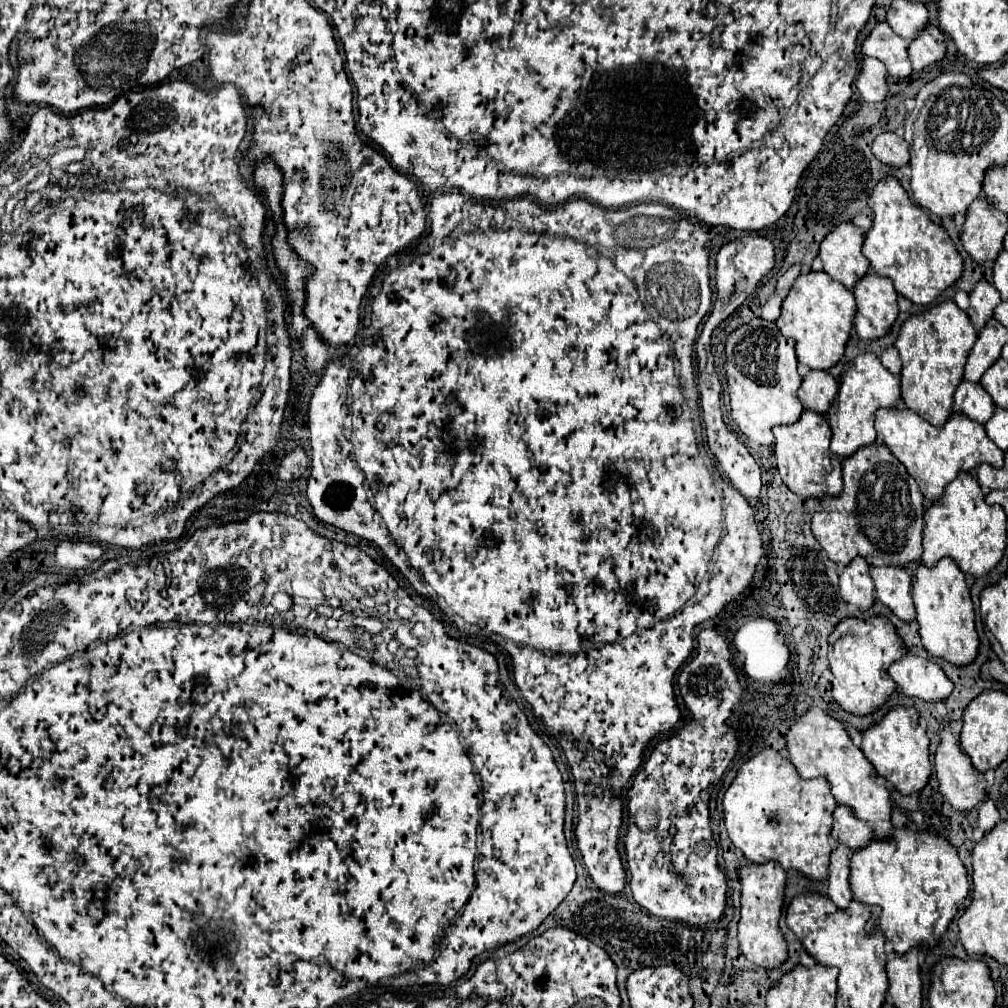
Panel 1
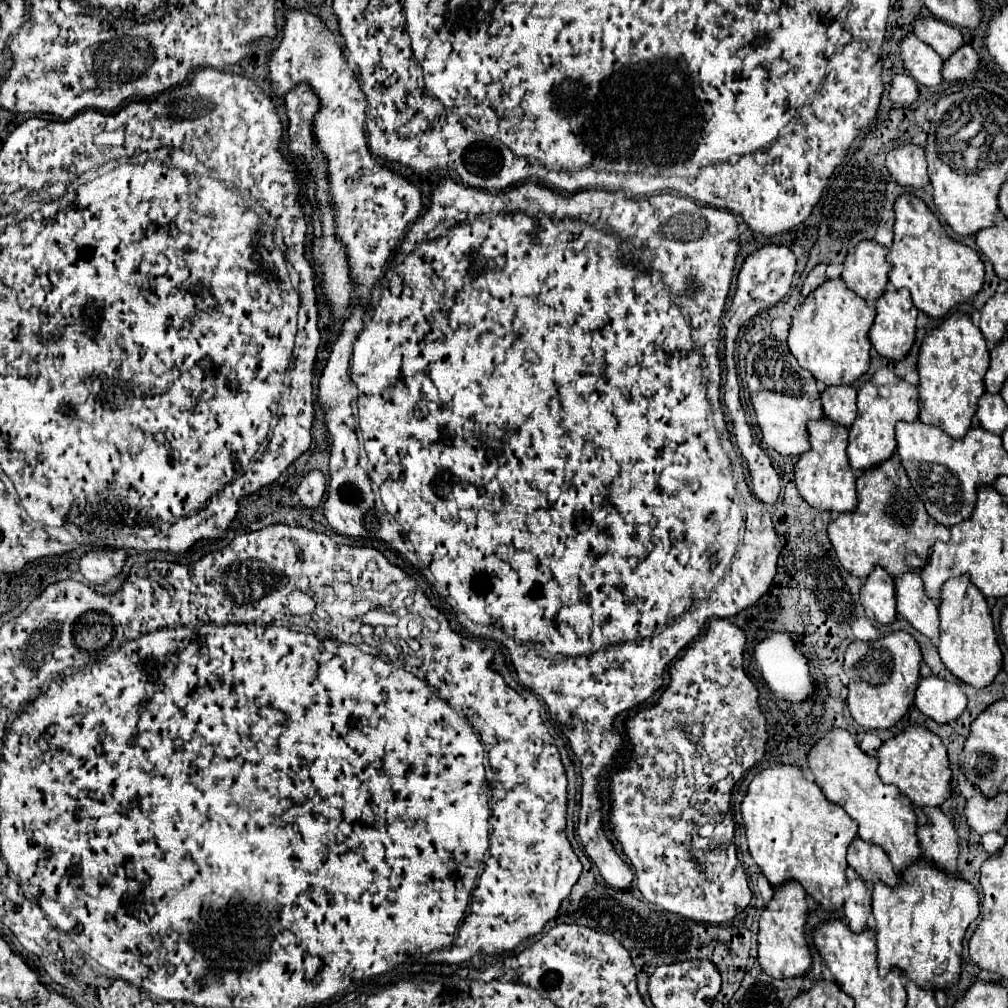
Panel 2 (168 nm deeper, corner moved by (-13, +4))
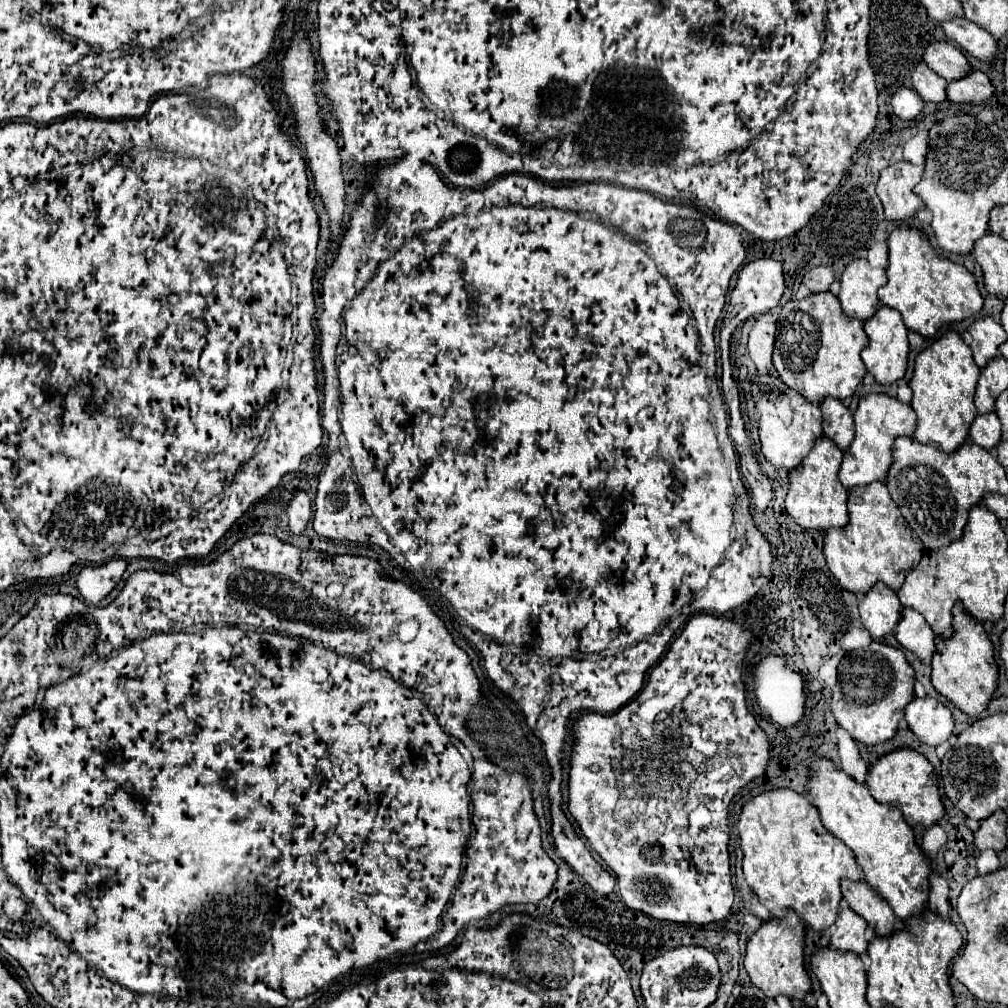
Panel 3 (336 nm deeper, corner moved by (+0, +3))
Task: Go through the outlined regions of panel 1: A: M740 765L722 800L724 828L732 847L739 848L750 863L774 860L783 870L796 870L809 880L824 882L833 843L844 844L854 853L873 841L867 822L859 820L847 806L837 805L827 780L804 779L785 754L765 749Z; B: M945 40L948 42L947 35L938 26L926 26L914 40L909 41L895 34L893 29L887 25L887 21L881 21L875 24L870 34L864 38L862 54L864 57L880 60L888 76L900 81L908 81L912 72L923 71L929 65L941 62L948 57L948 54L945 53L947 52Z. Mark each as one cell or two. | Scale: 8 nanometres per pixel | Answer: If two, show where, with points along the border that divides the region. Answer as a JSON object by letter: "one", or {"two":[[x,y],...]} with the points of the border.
{"A":{"two":[[837,805],[832,813],[832,827],[829,835],[833,842]]},"B":{"two":[[910,41],[907,46],[907,52],[913,71]]}}

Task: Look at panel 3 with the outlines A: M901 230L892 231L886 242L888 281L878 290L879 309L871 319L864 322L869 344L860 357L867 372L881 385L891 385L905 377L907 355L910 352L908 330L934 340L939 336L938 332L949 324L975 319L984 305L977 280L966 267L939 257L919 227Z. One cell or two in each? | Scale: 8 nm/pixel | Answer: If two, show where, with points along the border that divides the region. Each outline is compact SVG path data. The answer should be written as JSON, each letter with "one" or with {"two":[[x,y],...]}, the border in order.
{"A":{"two":[[880,306],[888,306],[896,310],[907,330]]}}

